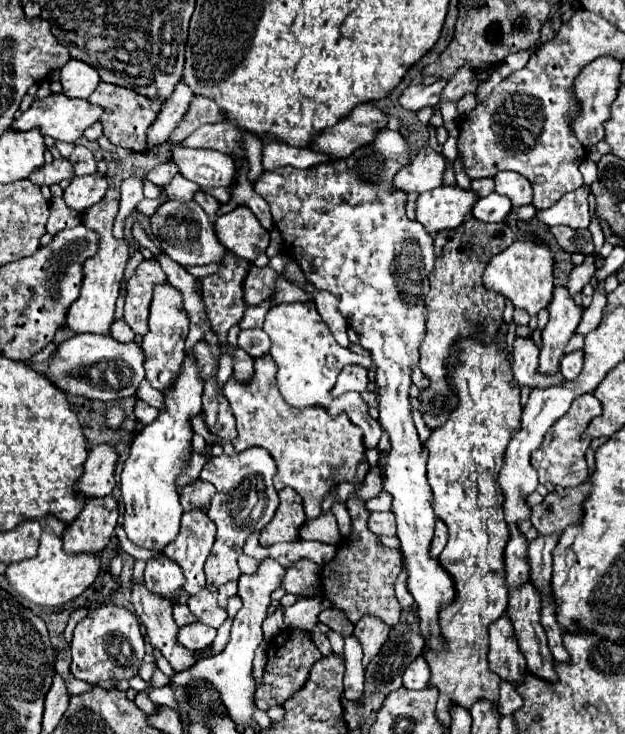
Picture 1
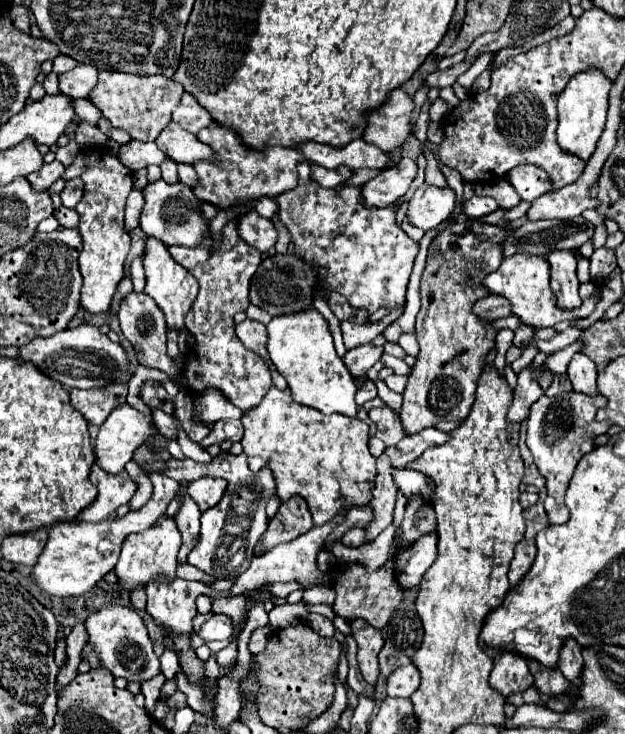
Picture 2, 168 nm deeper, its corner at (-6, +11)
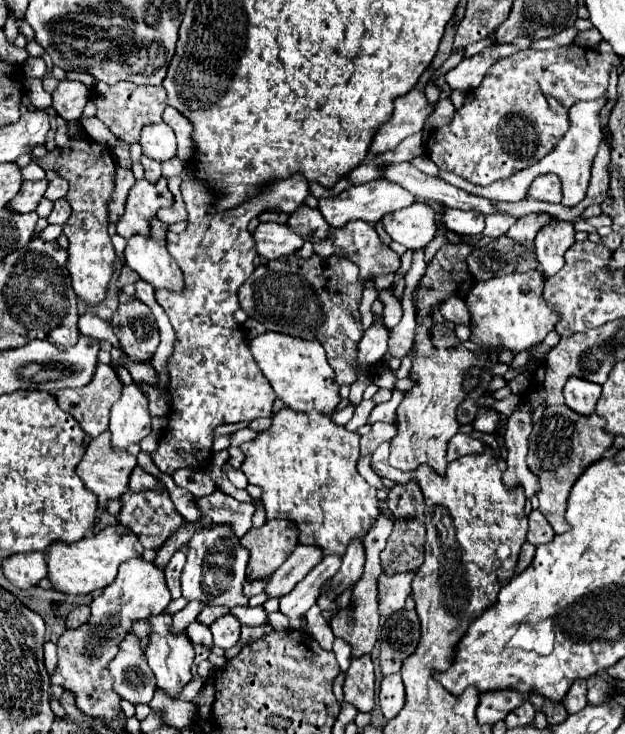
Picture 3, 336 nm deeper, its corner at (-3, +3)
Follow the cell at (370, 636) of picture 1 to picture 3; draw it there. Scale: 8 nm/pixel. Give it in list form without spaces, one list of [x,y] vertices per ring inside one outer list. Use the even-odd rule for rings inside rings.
[[[370,655],[350,661],[344,681],[344,699],[360,713],[370,713],[374,709],[374,665]]]

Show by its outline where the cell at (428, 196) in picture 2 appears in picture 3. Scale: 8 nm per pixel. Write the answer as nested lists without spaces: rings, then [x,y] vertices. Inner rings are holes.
[[[416,203],[384,215],[382,225],[392,241],[410,251],[424,249],[436,235],[436,213],[426,203]]]

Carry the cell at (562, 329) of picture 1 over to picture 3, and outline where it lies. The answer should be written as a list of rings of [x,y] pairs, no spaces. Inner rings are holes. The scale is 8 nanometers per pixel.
[[[550,219],[536,235],[536,255],[544,275],[558,273],[564,267],[564,251],[574,243],[574,227],[570,221]]]

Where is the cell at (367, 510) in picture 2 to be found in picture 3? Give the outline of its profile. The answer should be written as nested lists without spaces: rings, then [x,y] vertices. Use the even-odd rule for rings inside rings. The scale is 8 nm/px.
[[[298,545],[294,549],[294,553],[284,561],[284,565],[280,565],[280,569],[268,579],[266,583],[266,597],[284,597],[288,595],[294,585],[298,581],[302,581],[318,563],[322,561],[322,553],[316,547],[308,547],[308,545]]]

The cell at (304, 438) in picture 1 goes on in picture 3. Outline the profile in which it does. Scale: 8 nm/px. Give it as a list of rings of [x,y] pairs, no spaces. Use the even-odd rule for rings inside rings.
[[[284,407],[272,417],[272,427],[268,431],[262,431],[254,441],[248,441],[240,447],[246,455],[242,473],[250,485],[258,485],[262,489],[260,501],[264,505],[266,519],[292,521],[298,529],[298,543],[320,547],[324,557],[332,553],[344,555],[348,543],[354,539],[364,539],[380,515],[376,489],[372,489],[356,469],[356,461],[360,457],[358,441],[358,433],[334,425],[328,415],[318,411],[300,413]]]

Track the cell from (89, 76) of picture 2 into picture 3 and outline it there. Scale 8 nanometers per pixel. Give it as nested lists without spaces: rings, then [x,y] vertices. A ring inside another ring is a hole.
[[[66,79],[66,81],[60,81],[58,89],[52,93],[52,107],[62,119],[76,121],[82,115],[88,99],[90,99],[90,93],[84,83]]]

